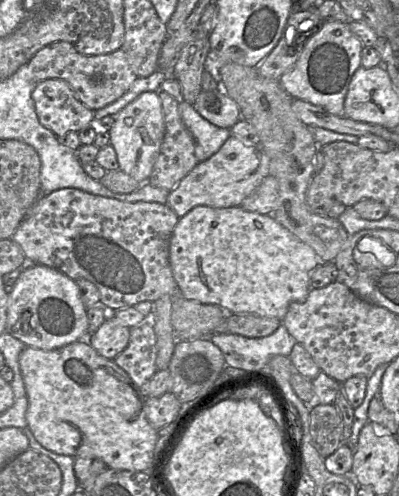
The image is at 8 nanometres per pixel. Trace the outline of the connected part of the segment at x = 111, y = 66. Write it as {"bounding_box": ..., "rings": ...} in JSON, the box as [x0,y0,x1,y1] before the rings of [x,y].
{"bounding_box":[28,41,137,111],"rings":[[[56,41],[44,46],[31,58],[28,66],[37,82],[50,78],[64,80],[77,98],[93,111],[116,101],[137,78],[123,50],[101,55],[84,55],[68,41]]]}

